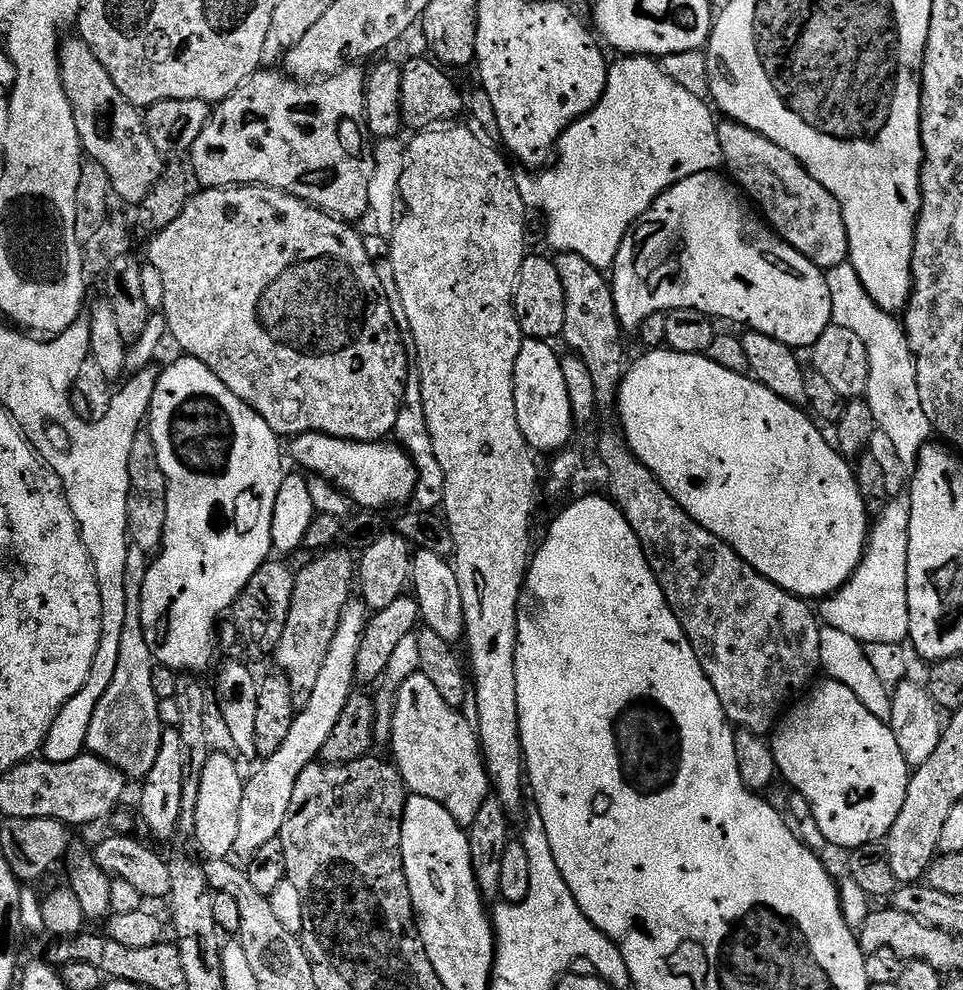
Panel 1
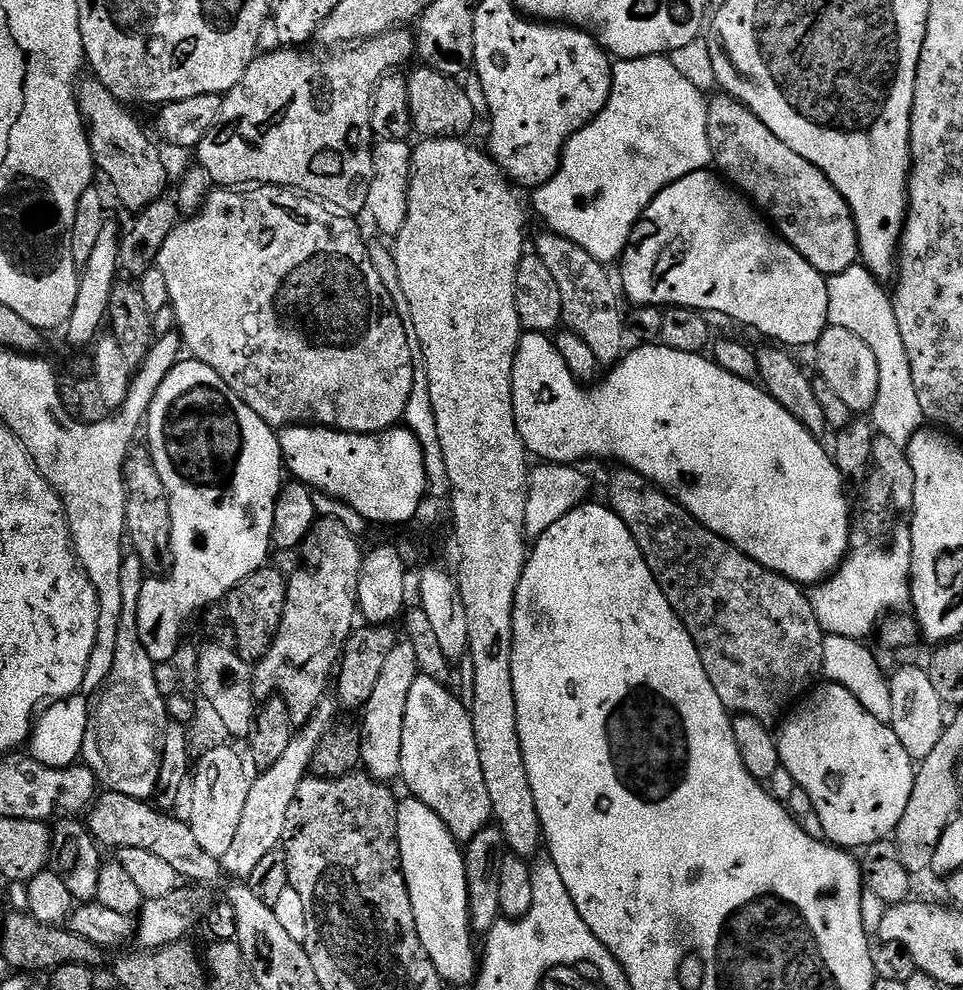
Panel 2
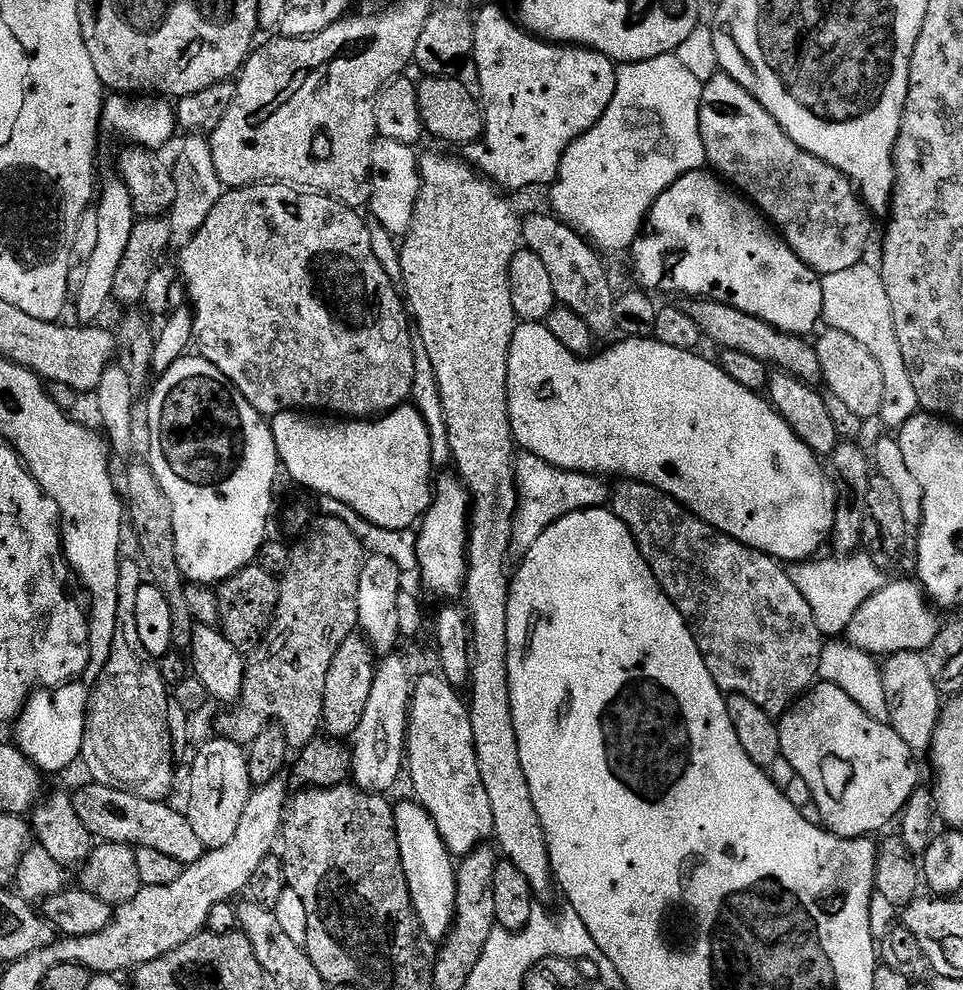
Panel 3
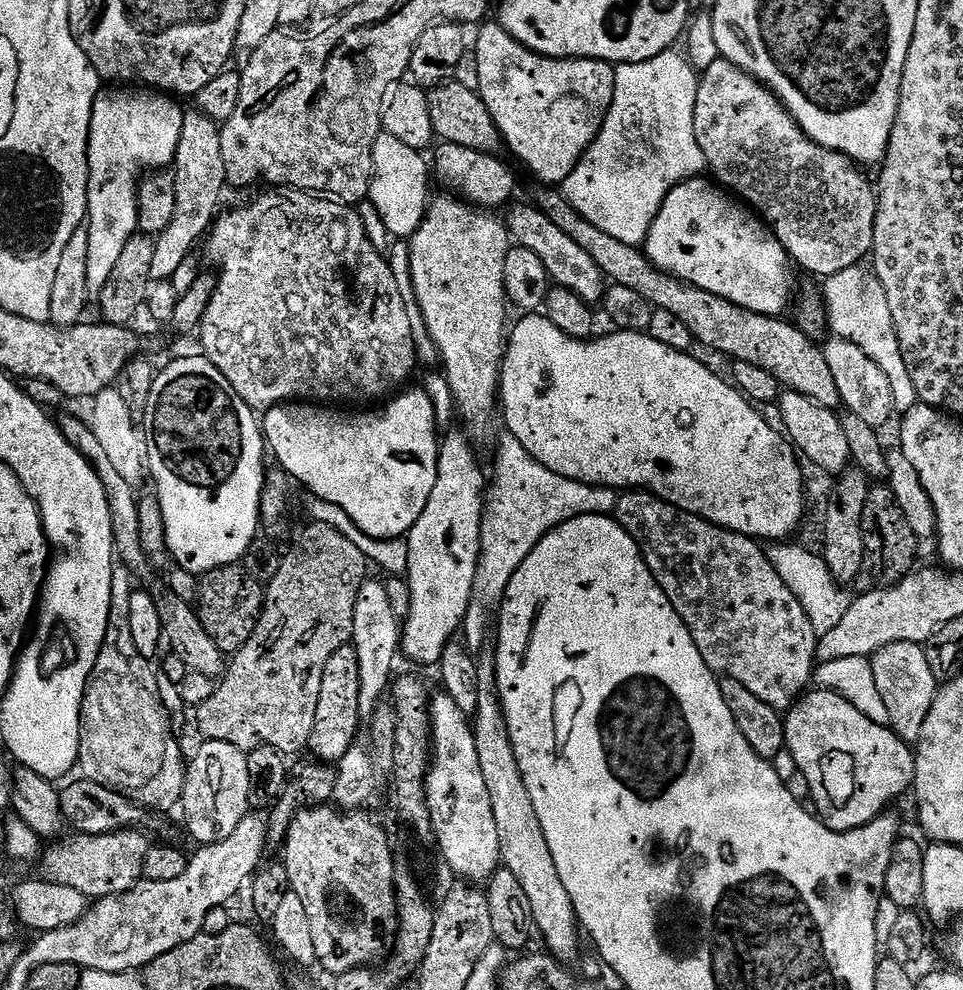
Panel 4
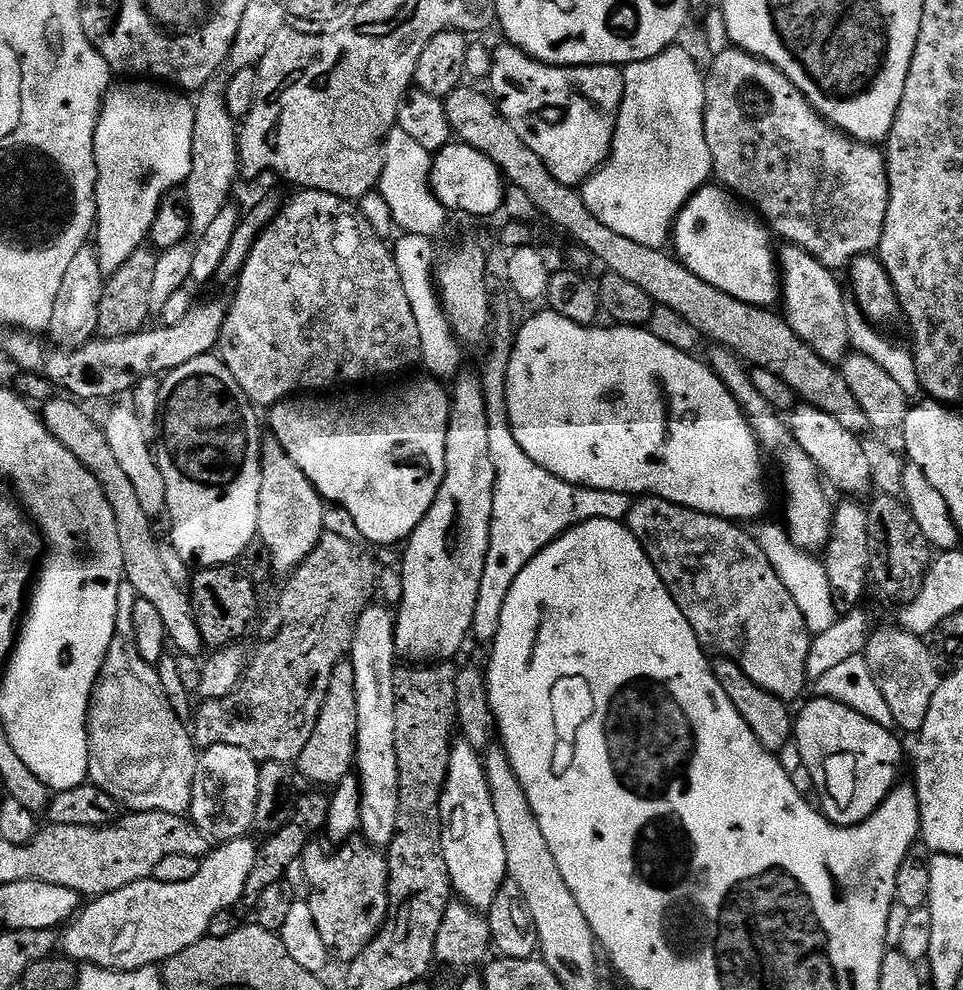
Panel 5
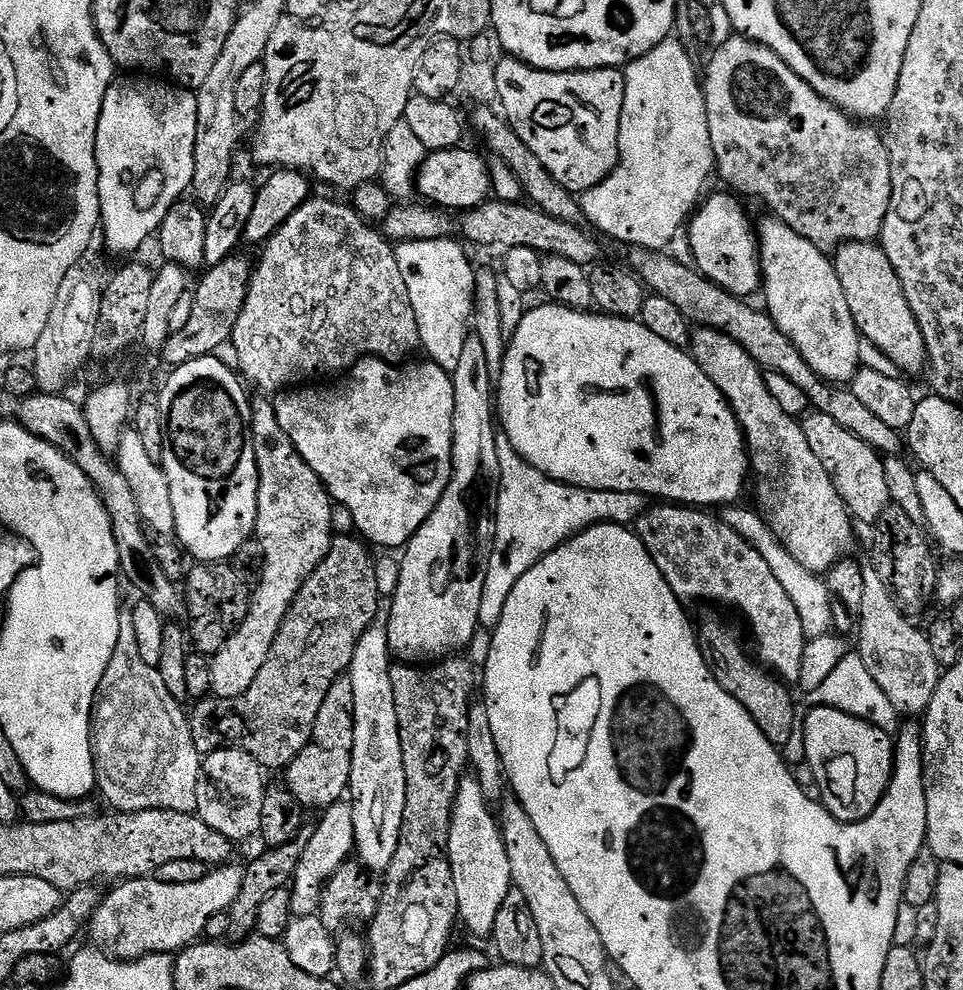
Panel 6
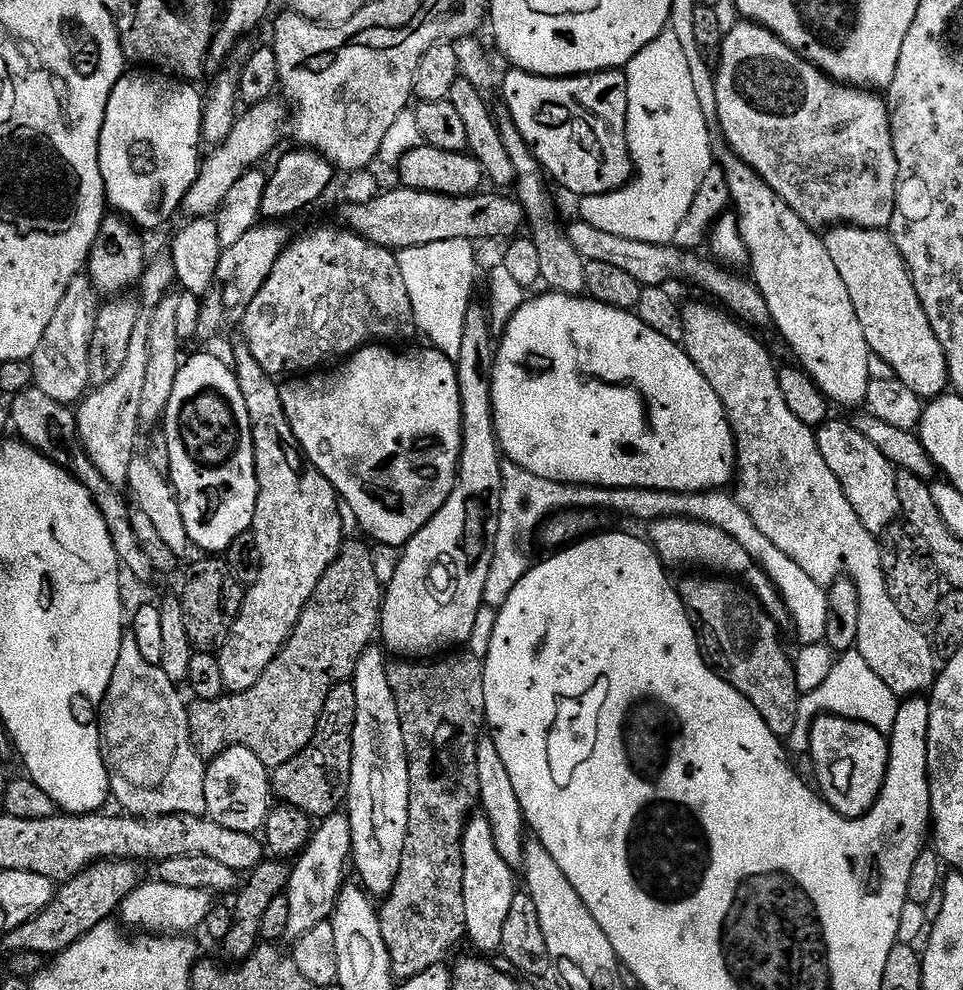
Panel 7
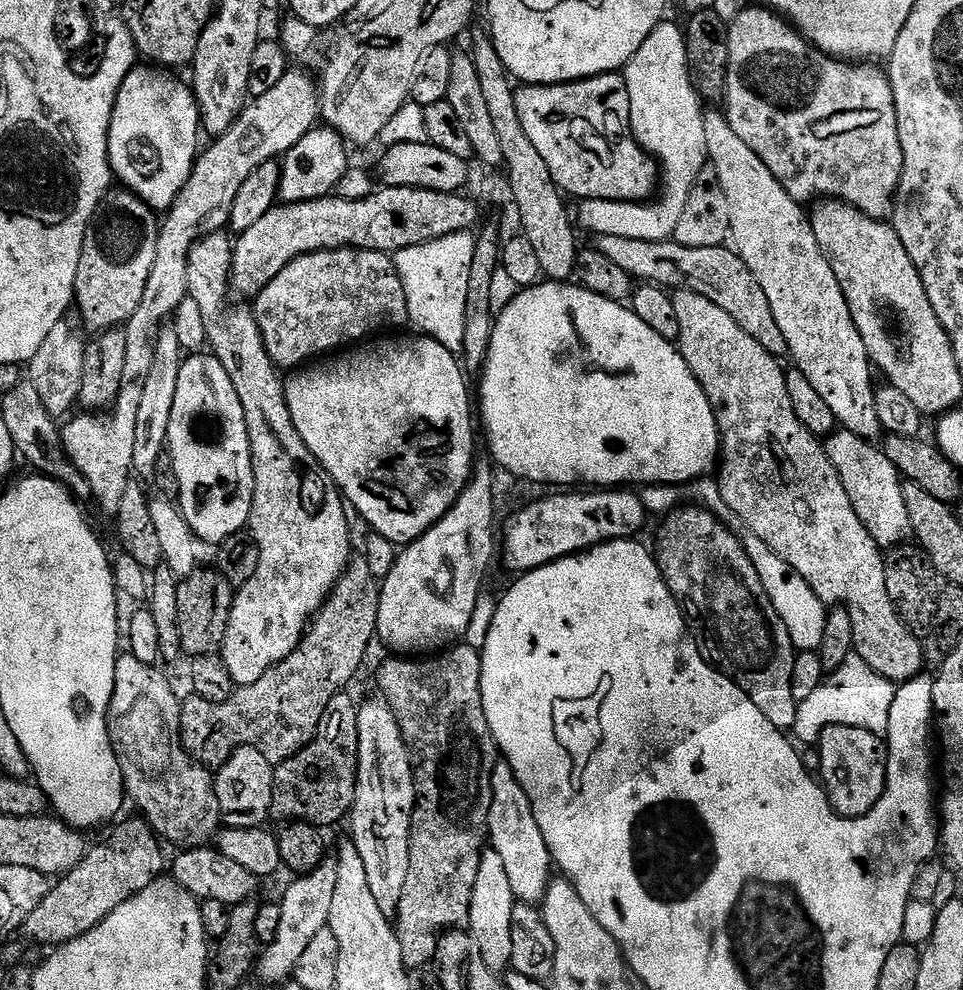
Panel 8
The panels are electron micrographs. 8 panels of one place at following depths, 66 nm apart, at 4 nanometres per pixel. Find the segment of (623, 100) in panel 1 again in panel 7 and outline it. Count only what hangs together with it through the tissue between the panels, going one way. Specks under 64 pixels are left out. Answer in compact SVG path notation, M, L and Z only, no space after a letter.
M665 30L662 34L658 34L658 38L654 38L654 42L650 42L650 46L646 46L642 50L638 50L638 54L634 54L634 58L629 62L626 69L626 75L628 78L626 142L628 143L628 153L632 159L634 175L627 184L623 184L618 190L607 192L606 194L598 194L597 196L583 197L579 201L579 219L590 222L590 226L596 227L597 230L603 230L606 234L618 234L618 238L626 238L634 242L646 242L647 244L659 244L661 246L668 246L673 243L675 247L681 248L684 251L701 249L699 247L703 242L705 245L711 233L712 225L729 209L731 196L725 172L719 165L714 164L714 139L712 140L714 132L706 122L706 114L702 114L702 106L698 106L698 97L694 95L694 78L690 78L690 65L686 62L686 54L682 51L682 42L678 38L678 34L674 34L670 30Z

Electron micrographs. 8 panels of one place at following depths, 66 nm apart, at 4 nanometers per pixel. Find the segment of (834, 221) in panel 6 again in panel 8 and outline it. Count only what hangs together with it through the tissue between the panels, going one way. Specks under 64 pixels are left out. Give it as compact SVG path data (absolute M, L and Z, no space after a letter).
M744 6L741 7L738 18L728 24L728 85L724 88L722 104L725 104L723 107L726 109L730 126L734 126L734 134L738 134L738 138L742 138L742 142L746 142L746 146L750 146L750 150L754 150L754 154L758 154L758 158L766 162L766 170L770 170L770 174L774 174L774 178L782 182L790 198L801 202L812 199L815 201L817 198L840 200L875 220L887 221L891 217L896 208L902 178L902 142L898 142L898 118L894 110L892 84L888 81L887 71L883 67L872 62L849 62L838 60L835 56L826 56L809 44L784 17L773 12L771 8Z

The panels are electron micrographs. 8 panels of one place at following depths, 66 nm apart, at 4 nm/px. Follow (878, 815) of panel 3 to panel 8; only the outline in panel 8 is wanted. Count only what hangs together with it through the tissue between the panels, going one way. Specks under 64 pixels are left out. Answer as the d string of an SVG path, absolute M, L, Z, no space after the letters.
M830 725L821 734L819 779L839 816L865 816L882 798L888 781L888 749L881 737L854 726Z

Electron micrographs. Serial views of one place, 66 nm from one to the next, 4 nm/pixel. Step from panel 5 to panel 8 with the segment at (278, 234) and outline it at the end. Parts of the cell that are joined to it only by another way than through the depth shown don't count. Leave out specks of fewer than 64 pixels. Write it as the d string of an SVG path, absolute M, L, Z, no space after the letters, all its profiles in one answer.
M361 248L298 257L255 297L254 311L266 350L281 370L299 369L313 358L375 337L383 328L400 330L409 323L406 290L395 259L386 252Z

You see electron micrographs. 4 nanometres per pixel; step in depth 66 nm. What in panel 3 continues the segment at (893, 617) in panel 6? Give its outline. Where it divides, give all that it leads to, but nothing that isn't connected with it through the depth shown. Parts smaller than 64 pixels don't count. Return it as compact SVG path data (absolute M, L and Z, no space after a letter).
M899 652L887 657L882 664L882 686L886 686L886 702L892 729L910 746L913 754L927 753L940 721L942 697L923 655L918 652Z

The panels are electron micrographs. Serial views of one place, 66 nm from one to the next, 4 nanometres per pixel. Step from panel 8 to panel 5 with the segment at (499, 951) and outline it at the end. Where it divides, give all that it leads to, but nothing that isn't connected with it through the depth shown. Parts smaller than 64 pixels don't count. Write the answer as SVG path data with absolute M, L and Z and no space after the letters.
M463 738L457 739L452 746L448 777L440 799L440 821L442 850L453 893L472 908L487 910L508 879L506 846L498 830L498 817L494 814L481 753Z

